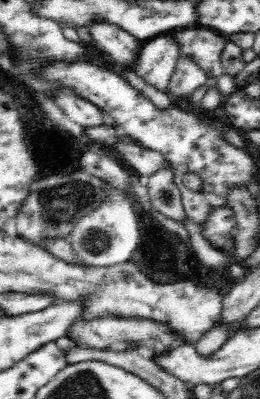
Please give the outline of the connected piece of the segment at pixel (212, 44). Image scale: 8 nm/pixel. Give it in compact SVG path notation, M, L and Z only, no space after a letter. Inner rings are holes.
M200 26L187 27L172 33L179 44L179 57L189 56L207 77L218 78L224 74L221 53L227 41L220 33Z

